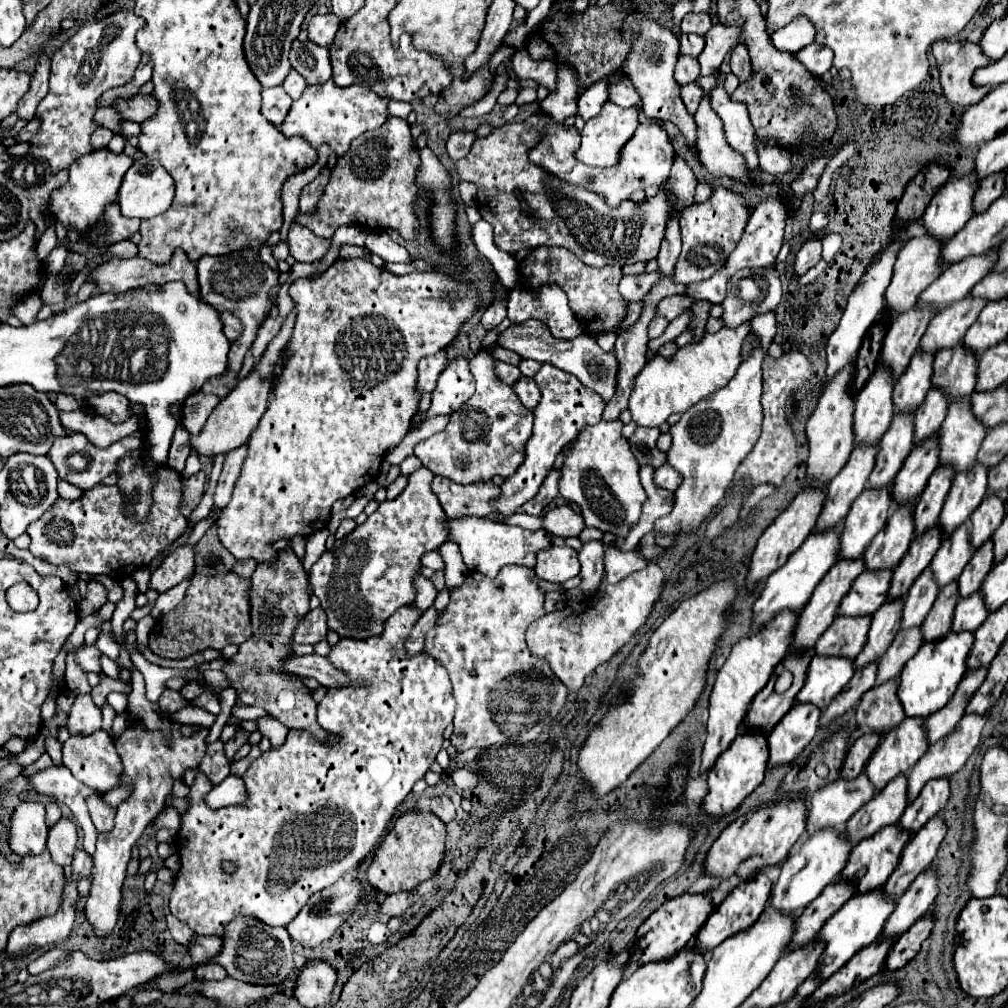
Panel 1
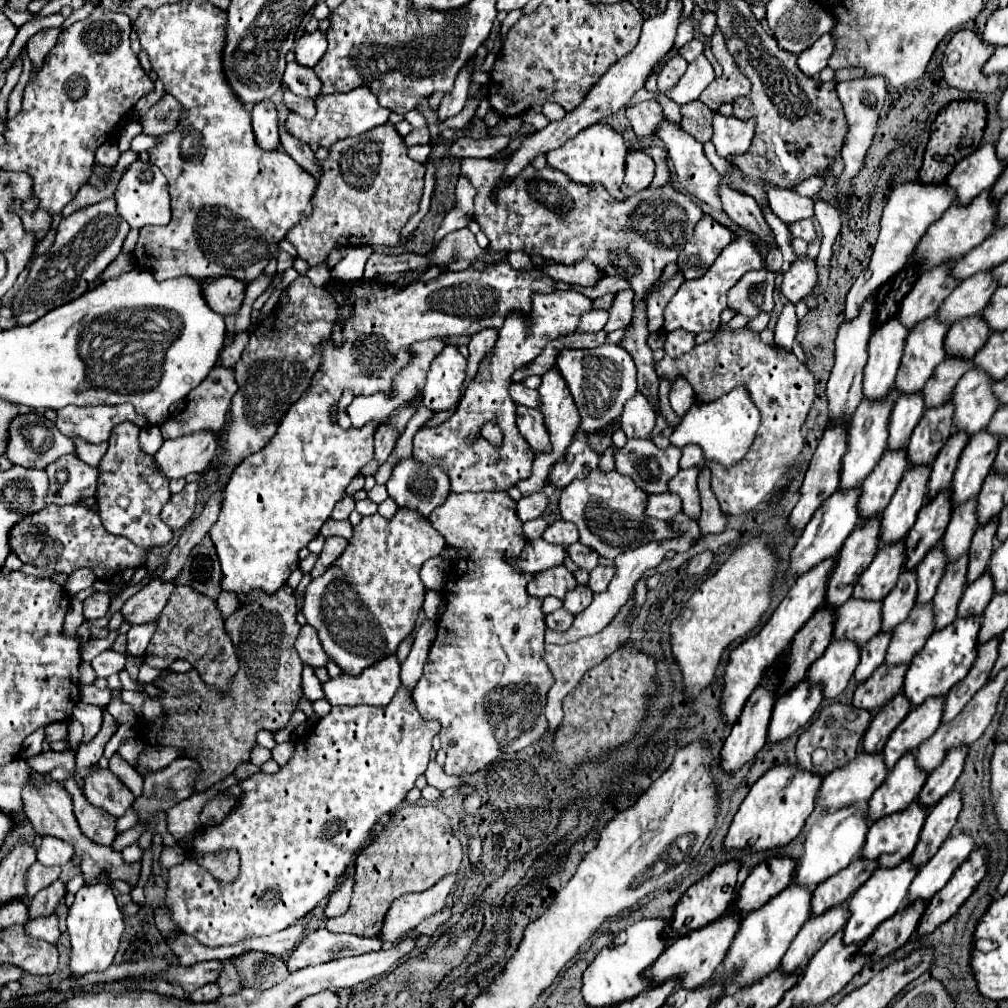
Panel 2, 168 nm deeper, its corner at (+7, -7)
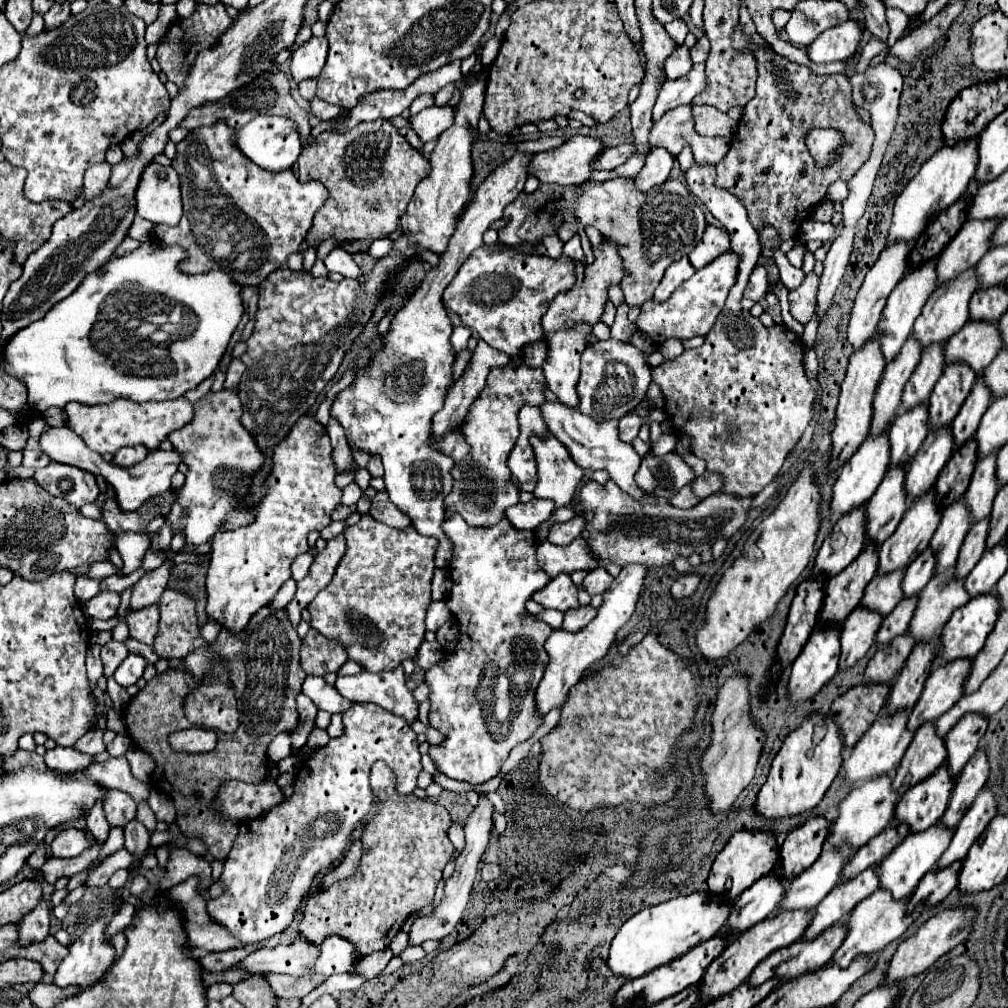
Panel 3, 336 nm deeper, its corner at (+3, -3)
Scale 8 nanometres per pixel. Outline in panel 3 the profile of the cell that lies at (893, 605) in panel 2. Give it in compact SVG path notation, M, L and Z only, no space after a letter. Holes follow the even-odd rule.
M925 548L907 568L905 578L903 578L903 592L905 598L919 594L925 588L925 582L929 582L929 578L933 578L933 566L935 566L935 558L933 558L933 550Z

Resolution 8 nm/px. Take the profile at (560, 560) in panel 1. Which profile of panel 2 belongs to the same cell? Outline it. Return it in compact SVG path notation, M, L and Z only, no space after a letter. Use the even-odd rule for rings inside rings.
M565 564L555 566L553 570L545 570L543 574L535 574L533 580L527 586L527 592L537 598L545 596L557 596L563 600L565 592L575 588L575 576L567 570Z

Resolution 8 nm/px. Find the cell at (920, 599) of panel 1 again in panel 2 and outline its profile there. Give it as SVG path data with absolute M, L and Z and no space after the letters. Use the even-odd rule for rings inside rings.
M941 544L935 546L933 552L929 552L925 556L925 560L915 568L915 574L917 574L917 606L921 604L929 604L935 596L935 590L937 590L937 584L943 576L943 570L945 570L945 554L941 550Z

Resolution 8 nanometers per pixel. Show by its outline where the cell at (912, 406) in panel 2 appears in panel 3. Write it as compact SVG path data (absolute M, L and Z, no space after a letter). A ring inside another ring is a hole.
M933 346L933 350L925 350L921 362L917 364L917 370L911 374L905 390L903 390L903 408L909 410L921 402L925 402L937 382L937 378L943 374L941 366L941 346Z

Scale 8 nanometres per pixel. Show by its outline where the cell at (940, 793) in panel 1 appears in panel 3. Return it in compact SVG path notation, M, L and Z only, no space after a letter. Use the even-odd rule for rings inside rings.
M965 714L953 730L945 736L947 744L947 764L953 776L957 776L967 760L977 752L979 740L983 738L985 730L989 726L989 718L981 718L979 714Z

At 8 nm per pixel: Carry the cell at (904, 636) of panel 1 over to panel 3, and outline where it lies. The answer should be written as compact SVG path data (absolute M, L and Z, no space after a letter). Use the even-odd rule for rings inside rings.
M955 566L945 570L945 574L935 574L925 586L925 590L921 590L915 616L907 630L917 642L931 640L937 628L943 628L951 614L959 606L969 602L963 580L957 582L957 578L953 578L953 570Z

